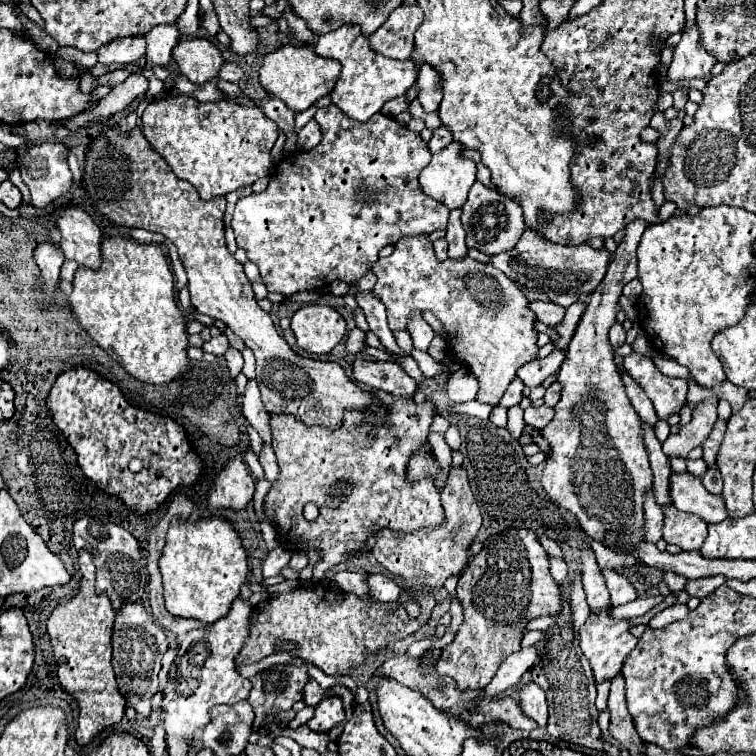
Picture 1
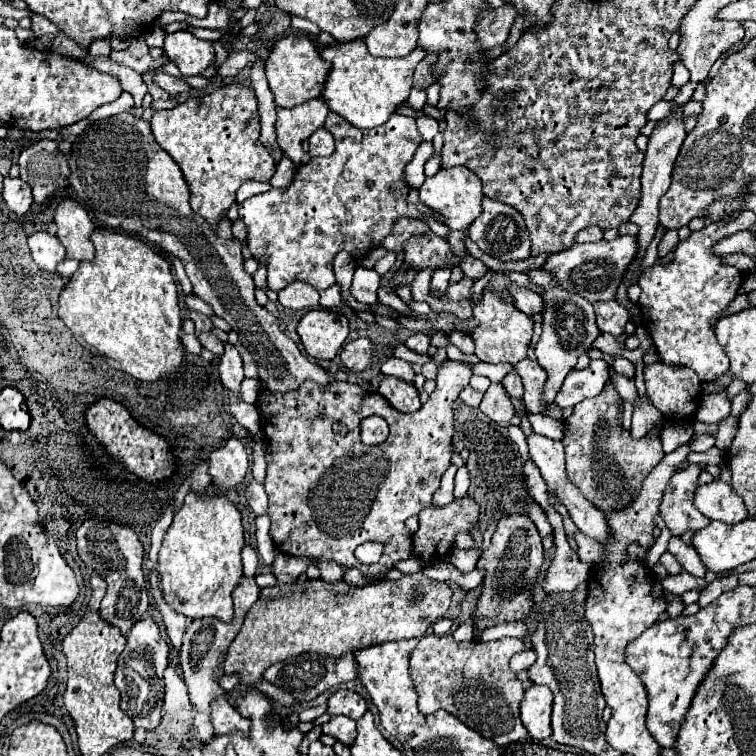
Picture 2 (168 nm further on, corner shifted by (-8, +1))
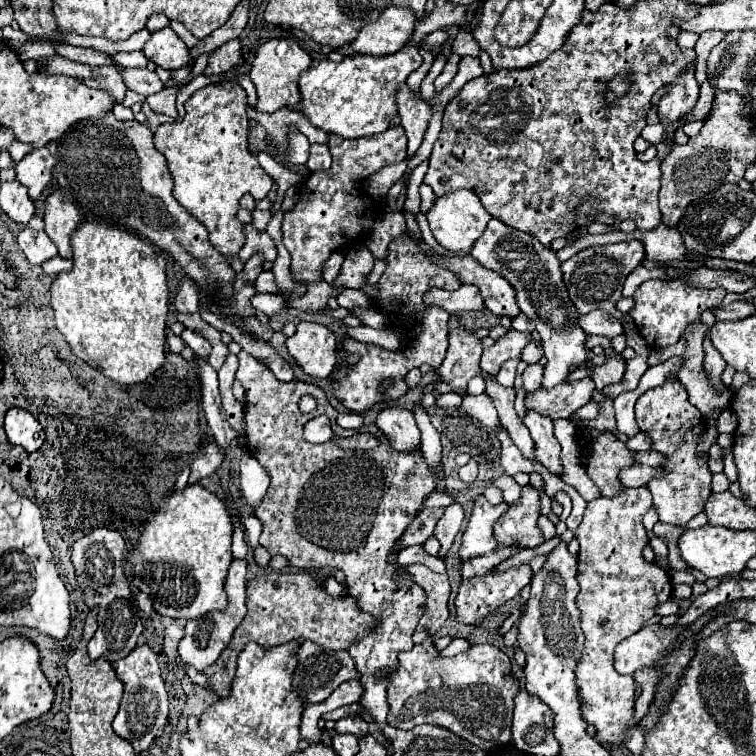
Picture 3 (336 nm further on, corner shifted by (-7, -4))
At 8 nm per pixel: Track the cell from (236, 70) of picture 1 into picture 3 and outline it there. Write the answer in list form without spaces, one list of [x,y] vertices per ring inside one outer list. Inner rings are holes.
[[[235,38],[227,44],[223,44],[221,48],[217,48],[215,52],[211,52],[209,56],[209,64],[205,68],[205,76],[217,76],[217,74],[227,74],[237,70],[237,66],[241,64],[241,42]]]

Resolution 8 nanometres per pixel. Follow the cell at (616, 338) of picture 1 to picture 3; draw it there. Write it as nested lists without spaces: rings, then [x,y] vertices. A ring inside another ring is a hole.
[[[593,310],[585,316],[581,316],[579,322],[587,334],[597,334],[597,336],[605,336],[605,338],[615,338],[615,336],[623,334],[621,322],[603,310]]]

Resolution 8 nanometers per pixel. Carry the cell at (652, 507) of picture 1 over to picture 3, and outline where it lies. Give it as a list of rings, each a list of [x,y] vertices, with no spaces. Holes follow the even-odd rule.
[[[647,486],[639,488],[625,488],[621,496],[617,498],[595,498],[593,502],[587,504],[585,516],[581,526],[575,532],[575,538],[579,540],[581,548],[577,554],[577,568],[579,568],[579,586],[581,594],[577,596],[577,606],[581,610],[581,628],[585,632],[585,654],[577,666],[577,686],[581,690],[581,700],[585,702],[585,720],[597,728],[595,738],[601,744],[607,746],[617,746],[625,748],[625,740],[629,730],[635,726],[633,724],[633,714],[635,714],[635,690],[637,682],[633,676],[623,676],[615,672],[613,668],[613,650],[615,646],[625,640],[629,634],[635,634],[641,630],[641,626],[655,616],[655,608],[671,598],[673,584],[667,576],[667,572],[657,566],[649,564],[643,558],[643,546],[649,542],[647,530],[643,526],[643,516],[653,508],[651,494]]]

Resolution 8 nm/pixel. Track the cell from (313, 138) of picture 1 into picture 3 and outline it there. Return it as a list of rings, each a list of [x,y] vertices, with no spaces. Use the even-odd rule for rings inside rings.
[[[311,144],[311,156],[307,160],[307,168],[315,172],[315,170],[327,170],[329,166],[331,166],[331,154],[327,144]]]

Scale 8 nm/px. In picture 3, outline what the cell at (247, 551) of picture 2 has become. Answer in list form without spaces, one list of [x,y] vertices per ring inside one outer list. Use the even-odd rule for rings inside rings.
[[[233,512],[233,524],[235,524],[235,530],[233,530],[233,556],[245,560],[247,544],[245,544],[245,538],[243,538],[243,526],[241,526],[239,518],[235,518],[235,514],[237,512]]]

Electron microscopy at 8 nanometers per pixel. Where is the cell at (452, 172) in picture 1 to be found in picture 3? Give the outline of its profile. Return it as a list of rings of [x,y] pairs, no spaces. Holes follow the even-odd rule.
[[[453,190],[443,196],[435,196],[435,202],[425,216],[439,244],[443,244],[449,250],[463,250],[463,252],[471,250],[473,242],[479,238],[479,234],[485,230],[487,222],[491,220],[491,214],[481,206],[481,200],[473,190]]]

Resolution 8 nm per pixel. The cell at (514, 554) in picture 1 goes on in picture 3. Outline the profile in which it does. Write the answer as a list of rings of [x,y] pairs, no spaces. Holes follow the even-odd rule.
[[[533,486],[523,490],[521,500],[511,504],[511,508],[495,522],[493,536],[497,540],[497,550],[521,546],[533,548],[543,544],[543,536],[537,528],[539,518],[539,494]]]

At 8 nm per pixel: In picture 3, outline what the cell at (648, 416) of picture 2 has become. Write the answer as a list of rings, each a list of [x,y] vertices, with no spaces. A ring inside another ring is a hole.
[[[637,432],[633,438],[629,438],[627,446],[631,446],[631,450],[633,450],[633,452],[651,450],[651,438],[647,436],[647,432]]]

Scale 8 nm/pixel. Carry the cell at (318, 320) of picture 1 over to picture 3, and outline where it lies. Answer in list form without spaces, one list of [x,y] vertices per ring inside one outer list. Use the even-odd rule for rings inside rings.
[[[299,322],[297,332],[287,338],[287,348],[297,364],[315,378],[327,378],[337,362],[337,338],[325,324]]]

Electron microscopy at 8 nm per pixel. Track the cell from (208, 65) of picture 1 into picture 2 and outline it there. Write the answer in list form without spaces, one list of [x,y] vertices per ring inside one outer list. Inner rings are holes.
[[[190,31],[170,33],[164,41],[166,55],[174,61],[182,75],[200,75],[214,61],[214,47],[208,41],[196,39]]]

